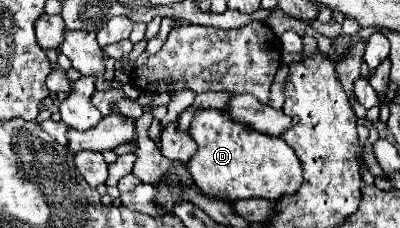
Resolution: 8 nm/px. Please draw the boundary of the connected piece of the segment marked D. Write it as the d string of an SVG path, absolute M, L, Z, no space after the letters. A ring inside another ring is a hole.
M201 110L193 116L189 126L189 136L197 144L197 152L189 160L187 168L197 188L209 198L235 202L241 198L265 198L281 200L283 196L293 196L303 182L301 162L293 156L293 148L285 140L269 134L245 128L217 110Z

